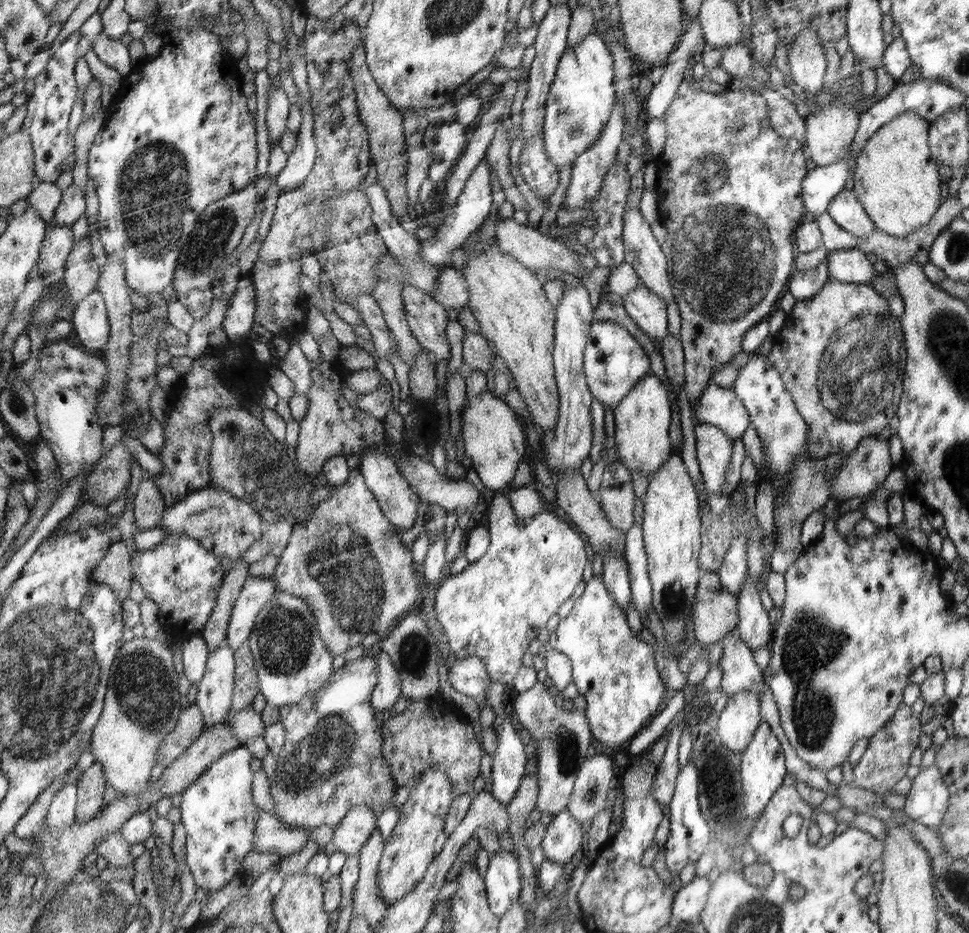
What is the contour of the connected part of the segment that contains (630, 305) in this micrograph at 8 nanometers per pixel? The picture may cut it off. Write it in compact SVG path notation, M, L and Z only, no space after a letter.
M642 284L622 297L622 307L634 323L650 336L652 342L656 340L662 344L669 333L667 304L663 297Z

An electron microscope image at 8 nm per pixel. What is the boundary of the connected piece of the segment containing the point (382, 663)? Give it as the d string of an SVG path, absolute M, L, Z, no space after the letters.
M382 649L376 654L376 661L379 662L378 685L371 696L371 705L380 716L384 716L394 713L393 706L403 695L402 680L391 656Z

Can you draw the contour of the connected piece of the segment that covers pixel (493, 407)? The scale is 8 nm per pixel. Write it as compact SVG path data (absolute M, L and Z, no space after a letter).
M490 390L471 396L462 410L461 438L470 468L474 469L484 486L492 491L504 490L504 486L514 478L518 462L526 454L526 434L511 406Z

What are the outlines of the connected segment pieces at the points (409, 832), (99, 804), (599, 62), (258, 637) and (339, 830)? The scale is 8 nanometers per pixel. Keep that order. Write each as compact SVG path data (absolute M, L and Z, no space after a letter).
M431 766L420 773L420 780L415 784L406 803L402 806L398 824L394 827L390 838L384 841L384 854L378 869L378 888L383 900L391 906L414 891L416 884L422 883L434 856L434 840L442 836L446 808L452 802L450 777L444 768Z
M94 762L80 773L75 784L78 788L76 823L85 823L94 819L104 810L104 790L106 790L104 775L107 775L104 773L104 766L98 762Z
M592 29L577 46L562 54L548 91L542 136L556 167L572 165L576 157L599 142L611 122L616 98L614 55L602 33Z
M276 589L275 598L260 611L247 643L254 655L259 692L265 698L266 710L303 702L334 675L334 656L320 636L312 609L300 597L290 593Z
M354 807L348 811L340 826L334 828L330 844L322 846L329 855L342 852L346 855L360 854L366 839L377 828L377 814L368 807Z

